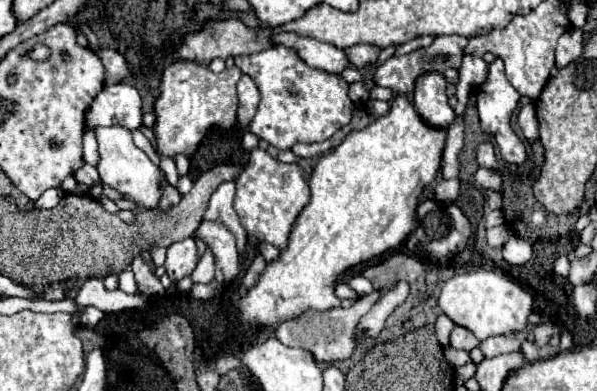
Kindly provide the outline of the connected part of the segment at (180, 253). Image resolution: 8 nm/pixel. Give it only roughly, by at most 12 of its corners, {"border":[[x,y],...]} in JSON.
{"border":[[193,237],[167,249],[165,269],[171,281],[191,275],[197,263]]}

